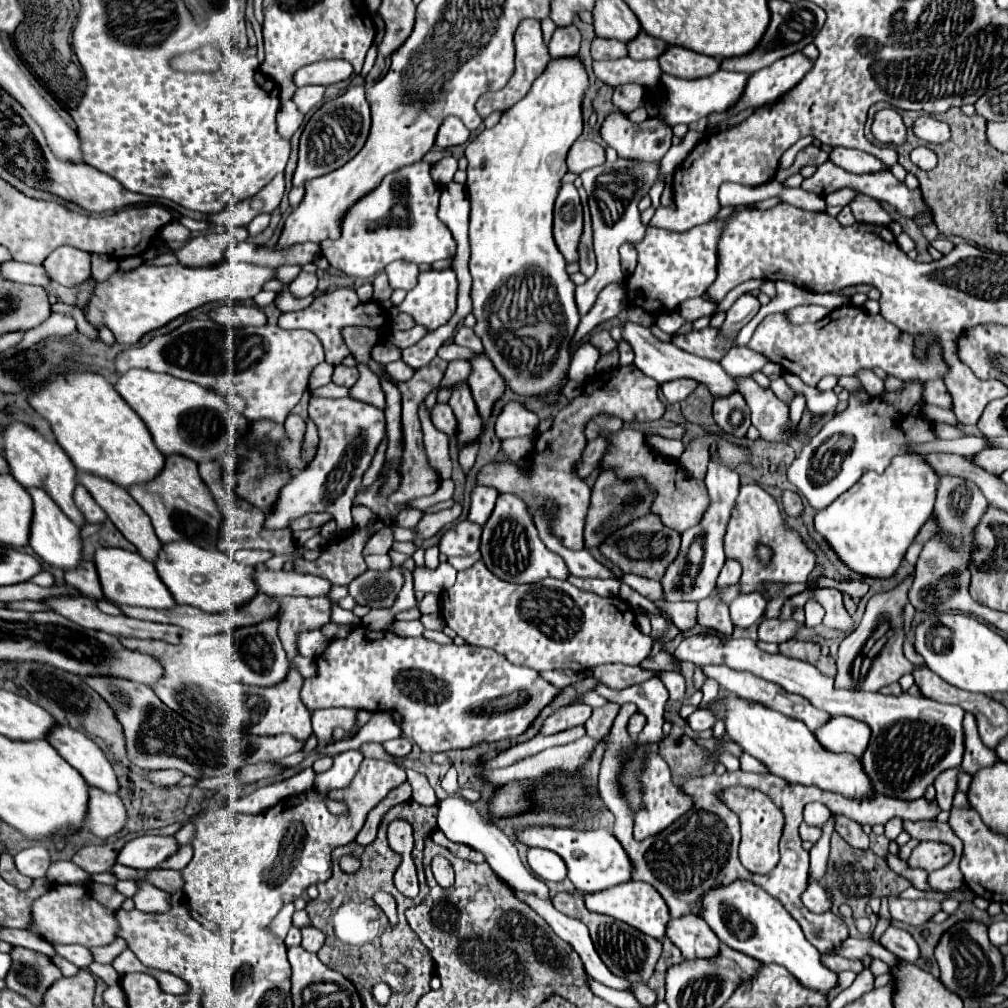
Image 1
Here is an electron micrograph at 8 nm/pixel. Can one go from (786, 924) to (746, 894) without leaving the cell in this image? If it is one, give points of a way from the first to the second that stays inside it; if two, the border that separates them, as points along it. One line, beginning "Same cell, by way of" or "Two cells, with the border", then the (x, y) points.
Same cell, by way of (760, 914)

